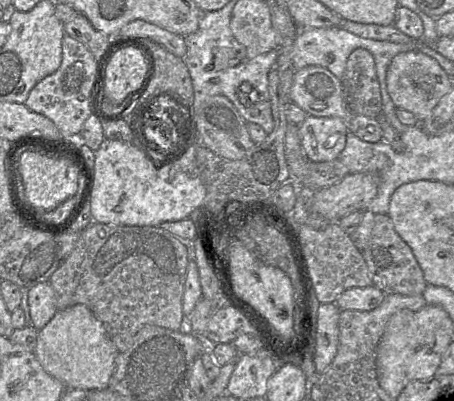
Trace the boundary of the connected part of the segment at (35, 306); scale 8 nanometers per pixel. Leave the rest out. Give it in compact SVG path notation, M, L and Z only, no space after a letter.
M45 281L30 287L28 304L32 325L36 330L42 329L58 310L51 283Z

